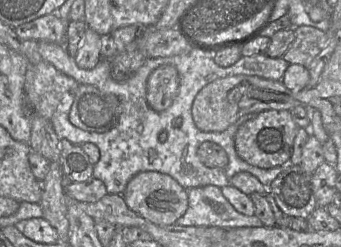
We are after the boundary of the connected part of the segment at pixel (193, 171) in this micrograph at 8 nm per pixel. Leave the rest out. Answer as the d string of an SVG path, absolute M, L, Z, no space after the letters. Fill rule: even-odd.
M67 39L61 44L48 41L38 41L39 53L42 58L52 64L57 70L72 77L79 84L93 85L104 94L115 96L120 101L119 120L111 130L103 133L85 131L74 126L69 120L69 112L73 103L72 93L66 93L56 107L51 117L51 123L59 139L81 145L95 144L100 152L99 160L93 165L92 176L101 180L109 194L124 192L129 180L137 173L157 171L174 178L184 189L204 187L207 185L222 188L230 184L229 180L239 172L248 172L255 176L266 189L269 189L274 179L286 168L286 165L270 169L252 166L239 157L235 149L235 135L241 125L254 119L259 113L249 113L241 116L223 132L203 132L193 121L192 105L198 92L209 83L228 76L247 75L264 79L281 81L290 65L282 57L271 58L265 54L241 56L229 67L218 66L214 54L192 48L188 52L169 57L147 58L143 65L129 79L117 82L111 77L111 65L107 59L100 59L92 69L81 69L75 58L67 52ZM162 65L172 65L179 73L179 90L172 105L161 112L151 109L146 100L147 80L149 75ZM210 141L221 146L228 155L228 165L223 168L205 166L197 155L199 146Z

